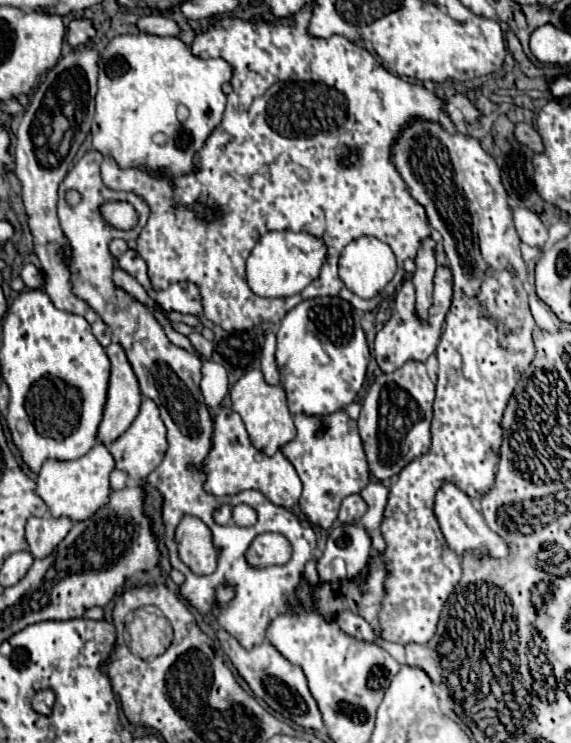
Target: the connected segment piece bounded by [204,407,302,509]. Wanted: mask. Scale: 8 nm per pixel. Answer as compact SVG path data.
M222 407L220 413L214 417L214 437L212 437L212 451L206 457L206 483L204 489L210 495L222 497L222 495L234 495L244 489L256 489L260 491L270 503L292 509L302 493L302 483L296 473L296 469L282 457L278 451L276 455L268 457L266 453L254 449L254 445L248 439L246 427L238 413L234 413L230 407Z

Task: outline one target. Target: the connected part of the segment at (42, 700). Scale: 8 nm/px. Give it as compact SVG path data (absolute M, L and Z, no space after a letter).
M50 689L38 691L32 699L32 707L42 715L48 715L52 711L52 705L54 705L54 693Z

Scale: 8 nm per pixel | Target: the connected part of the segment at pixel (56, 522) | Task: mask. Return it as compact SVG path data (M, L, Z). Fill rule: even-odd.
M30 517L26 523L26 541L36 559L50 555L72 529L68 517Z

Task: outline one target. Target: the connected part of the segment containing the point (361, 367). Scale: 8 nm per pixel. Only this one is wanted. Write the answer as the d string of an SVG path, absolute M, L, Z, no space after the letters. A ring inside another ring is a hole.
M338 297L302 301L284 315L276 337L276 363L288 395L290 413L328 415L356 399L366 377L370 351L360 327L360 315L348 301Z

